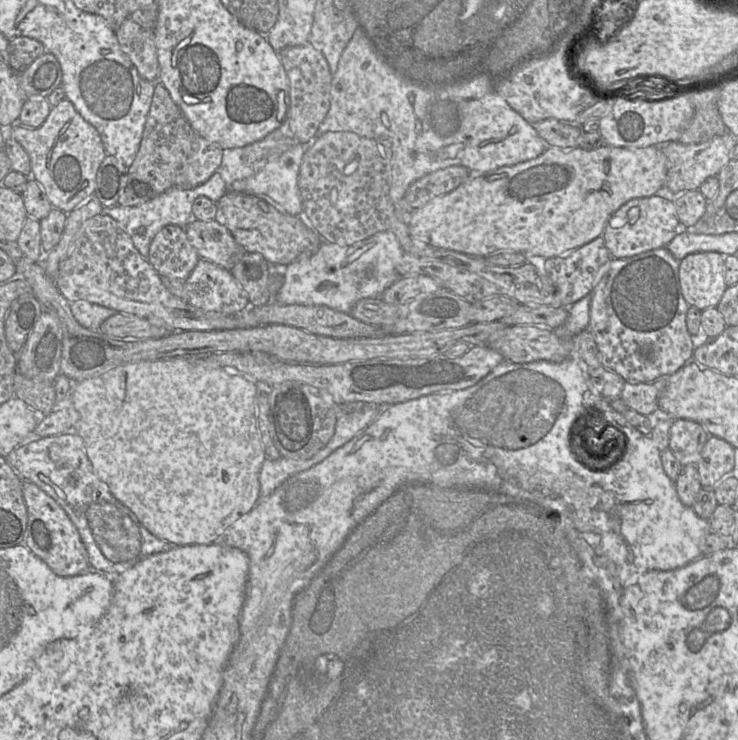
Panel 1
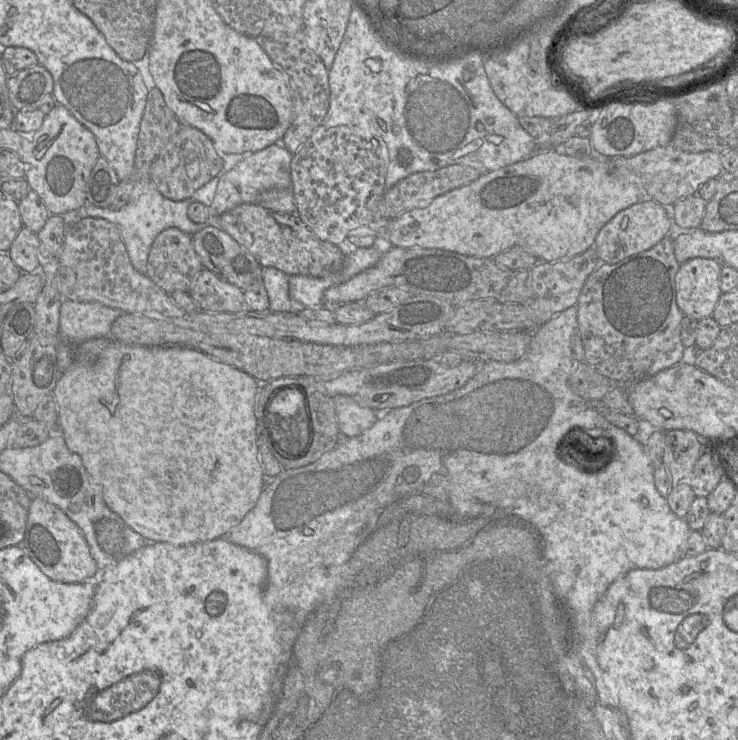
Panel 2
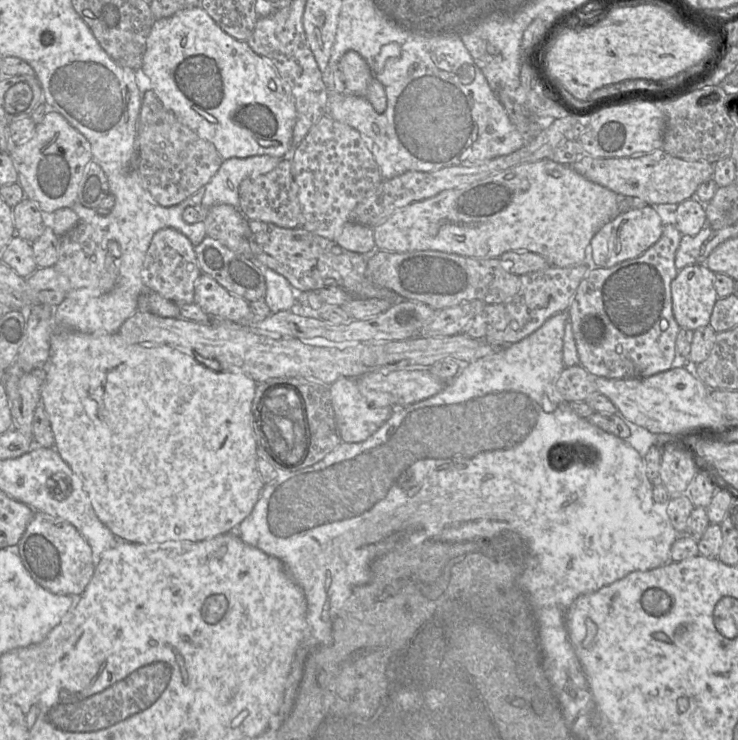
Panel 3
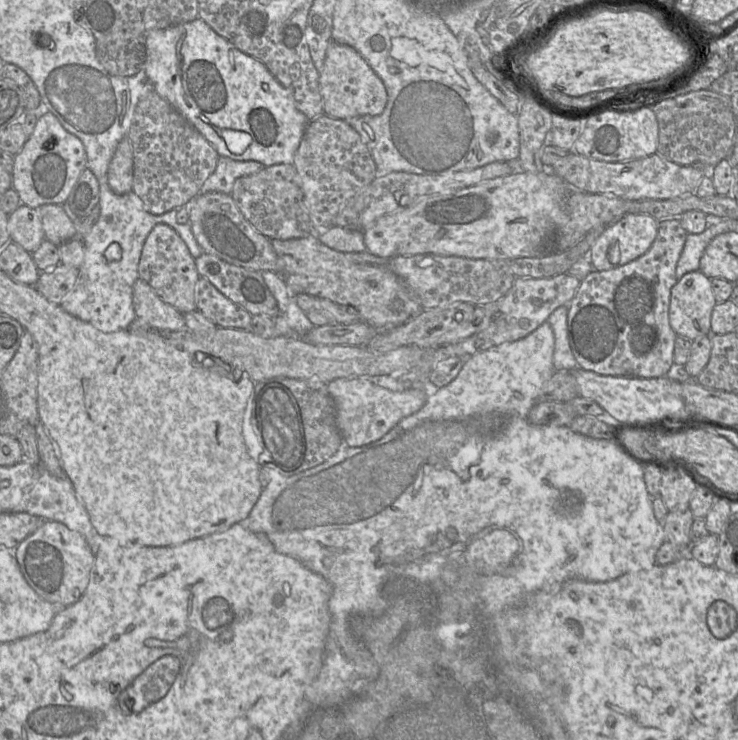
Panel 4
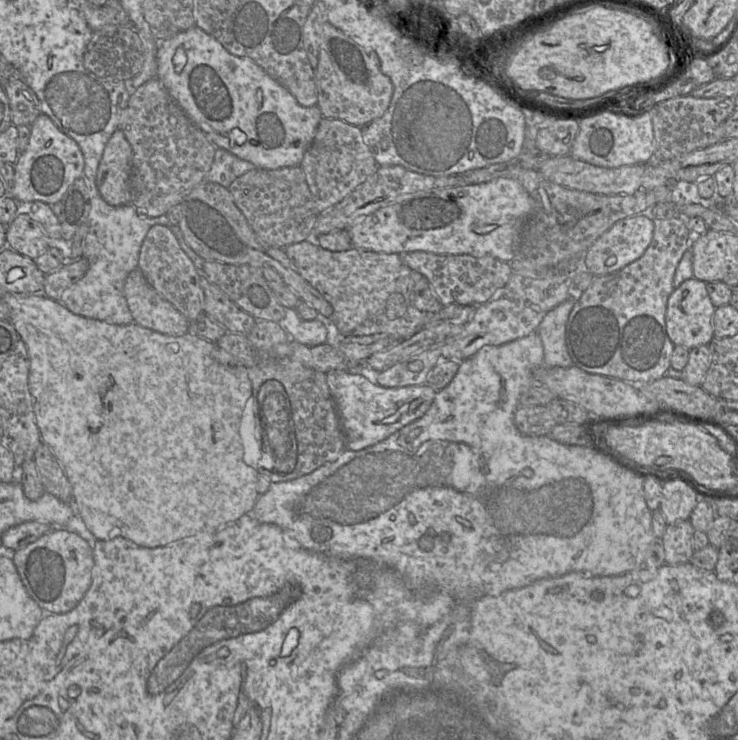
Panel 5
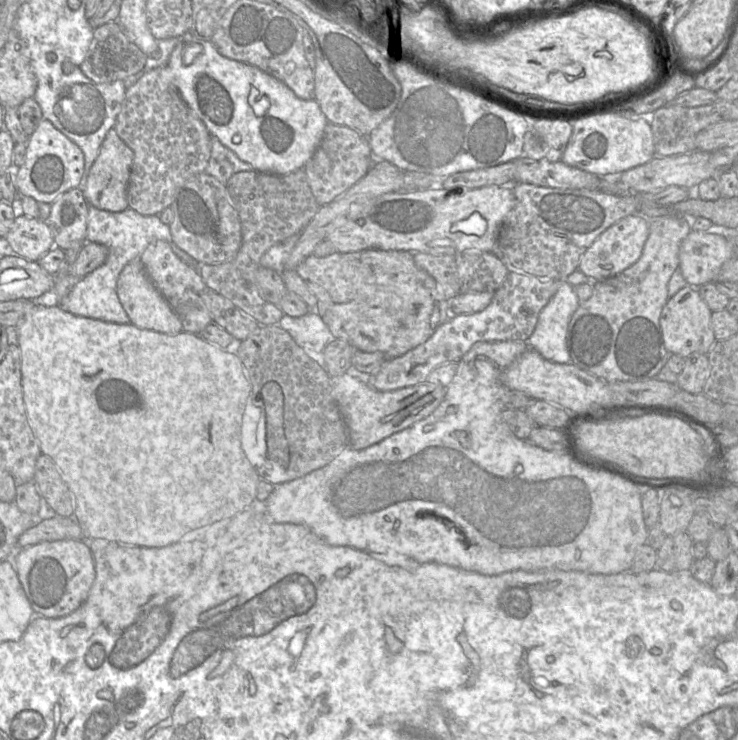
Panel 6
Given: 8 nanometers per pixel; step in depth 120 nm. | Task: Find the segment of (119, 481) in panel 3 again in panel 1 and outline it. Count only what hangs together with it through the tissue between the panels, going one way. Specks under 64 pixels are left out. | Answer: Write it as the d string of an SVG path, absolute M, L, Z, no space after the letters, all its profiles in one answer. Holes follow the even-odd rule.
M175 357L170 359L156 360L156 361L138 361L123 364L116 368L109 370L99 376L85 379L80 382L73 383L73 388L70 393L70 402L78 412L78 421L74 426L74 432L77 433L84 441L87 456L94 468L97 476L107 484L112 495L126 506L137 518L137 520L156 538L165 542L174 544L174 547L181 547L182 545L207 545L214 543L224 533L224 531L231 526L236 520L245 514L249 513L259 501L260 483L259 476L262 464L265 458L264 445L262 443L260 433L257 426L256 418L256 395L258 394L258 384L250 378L225 370L219 367L216 363L211 363L207 357Z

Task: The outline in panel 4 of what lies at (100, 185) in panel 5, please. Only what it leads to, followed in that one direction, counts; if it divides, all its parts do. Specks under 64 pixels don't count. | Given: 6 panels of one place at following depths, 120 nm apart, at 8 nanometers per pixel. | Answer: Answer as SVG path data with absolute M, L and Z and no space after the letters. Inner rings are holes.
M123 138L118 144L108 167L108 184L117 195L133 189L134 156L131 141Z

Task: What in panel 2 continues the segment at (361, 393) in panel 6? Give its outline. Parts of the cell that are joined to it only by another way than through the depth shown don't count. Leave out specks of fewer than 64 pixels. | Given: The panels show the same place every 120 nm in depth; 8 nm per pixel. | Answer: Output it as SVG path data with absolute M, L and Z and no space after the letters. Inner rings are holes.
M350 396L333 397L340 432L352 438L371 428L378 418L372 408L364 406Z

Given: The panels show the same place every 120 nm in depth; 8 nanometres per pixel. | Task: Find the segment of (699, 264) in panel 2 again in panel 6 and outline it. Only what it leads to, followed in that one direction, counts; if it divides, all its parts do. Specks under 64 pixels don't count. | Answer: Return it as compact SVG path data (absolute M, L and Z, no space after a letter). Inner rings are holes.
M686 285L670 297L660 316L663 341L668 352L683 358L693 353L707 354L716 341L711 327L711 315L712 311L695 287Z

